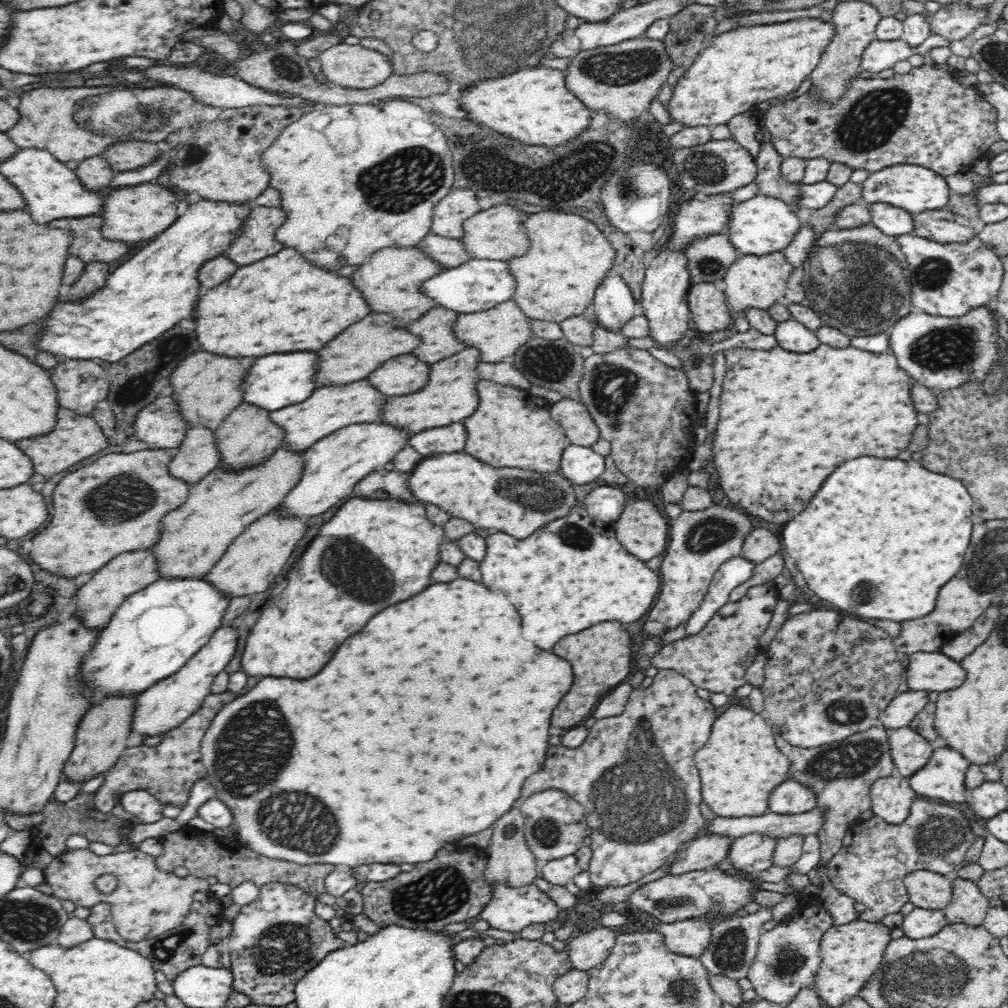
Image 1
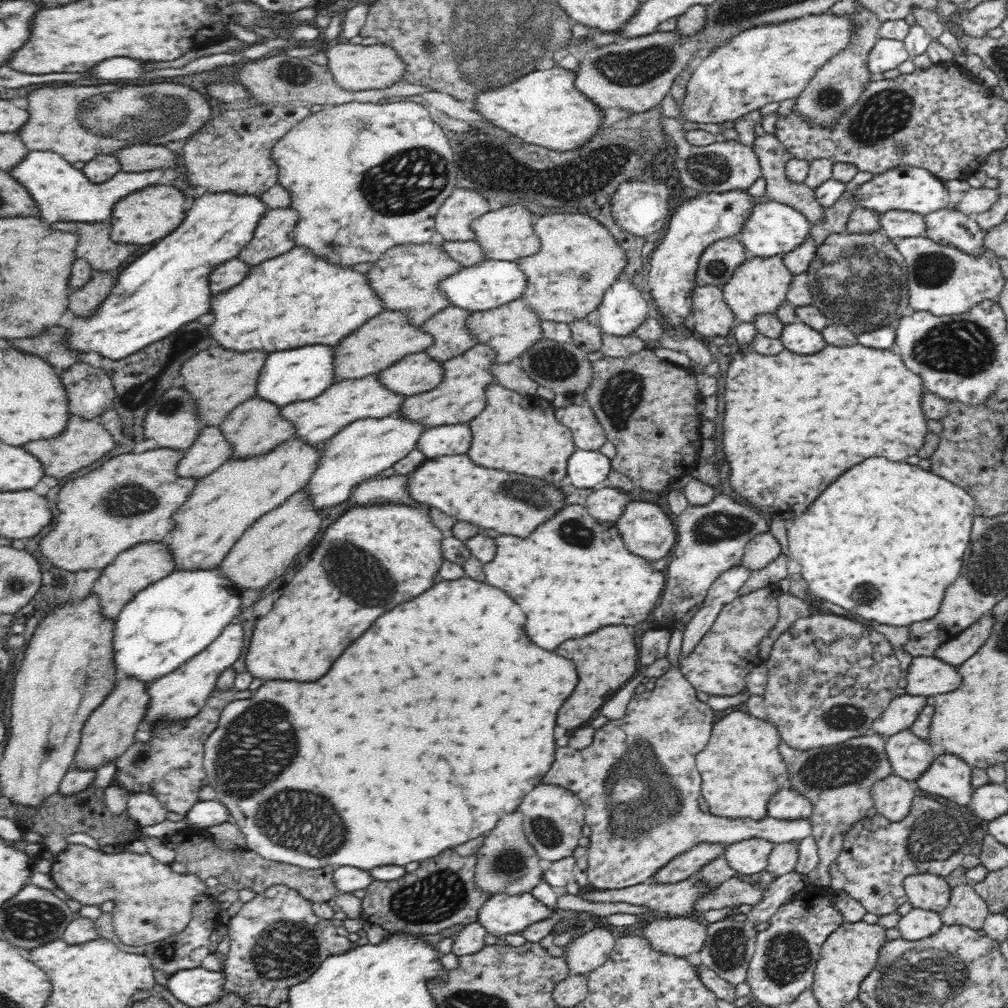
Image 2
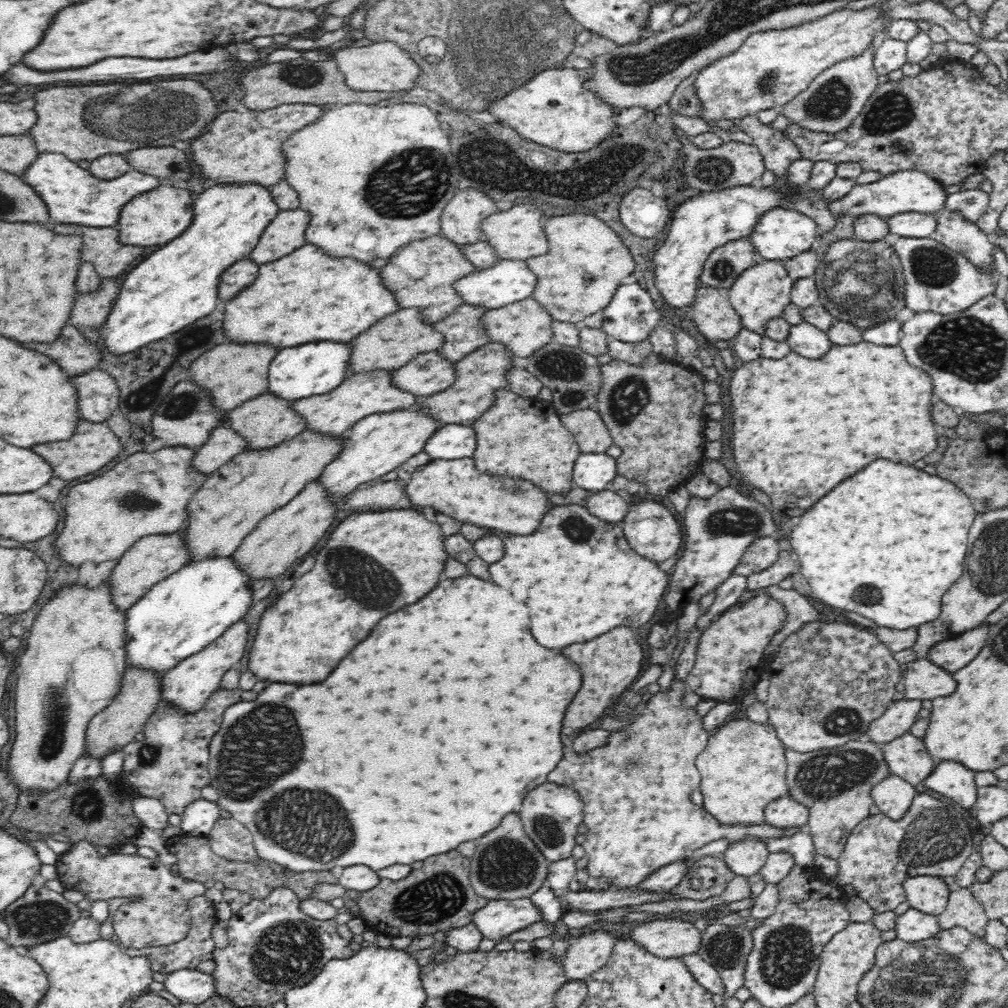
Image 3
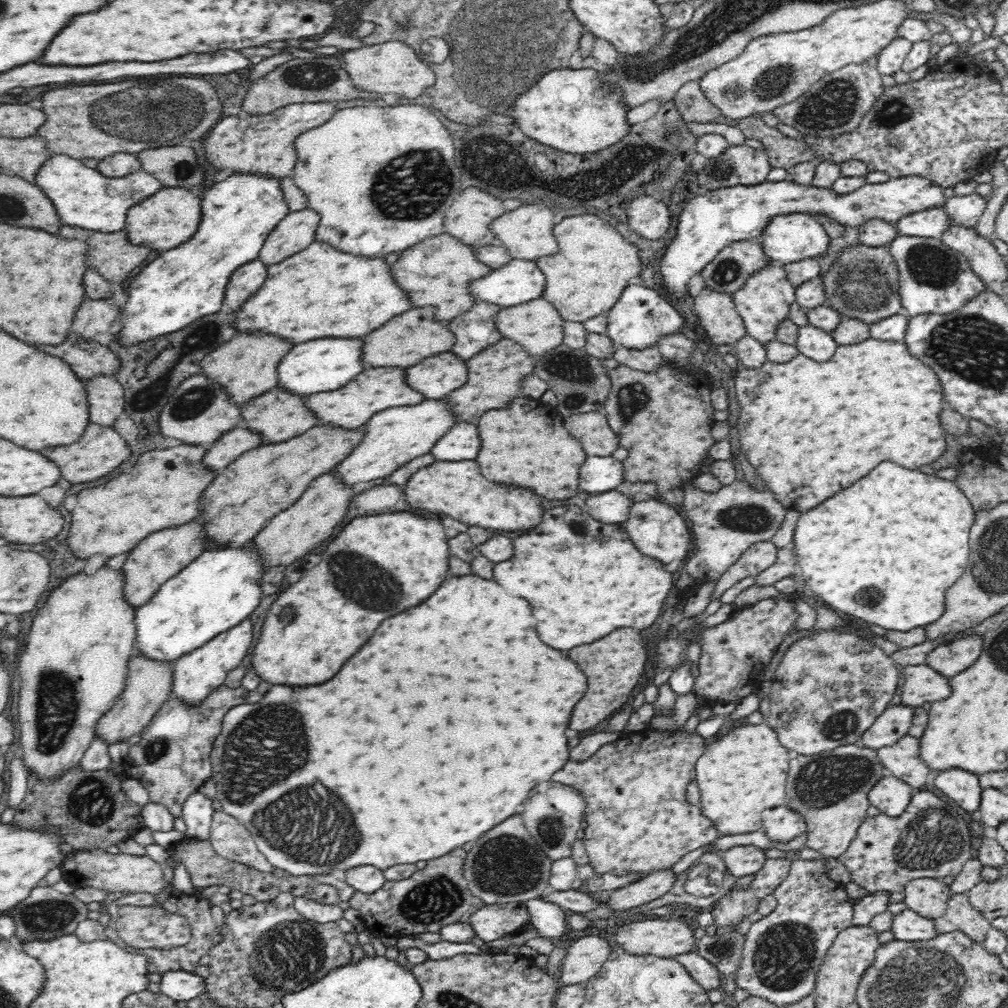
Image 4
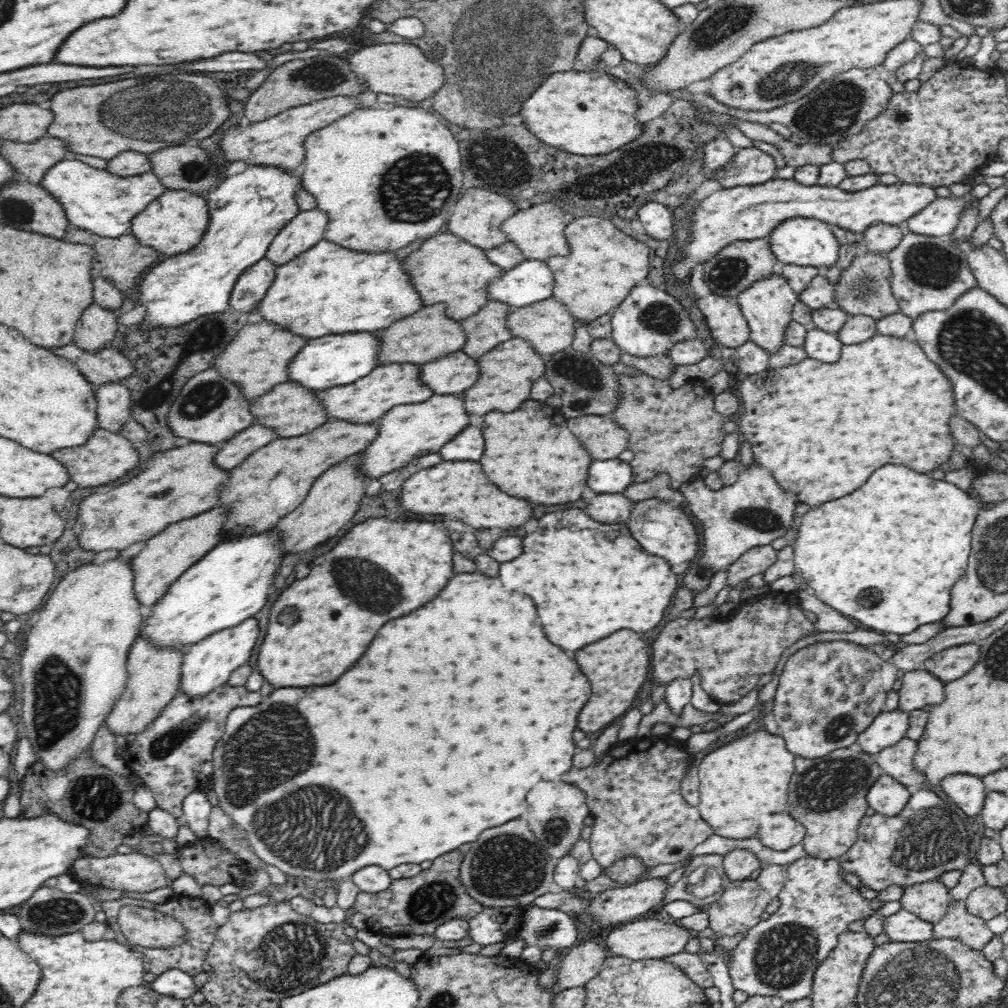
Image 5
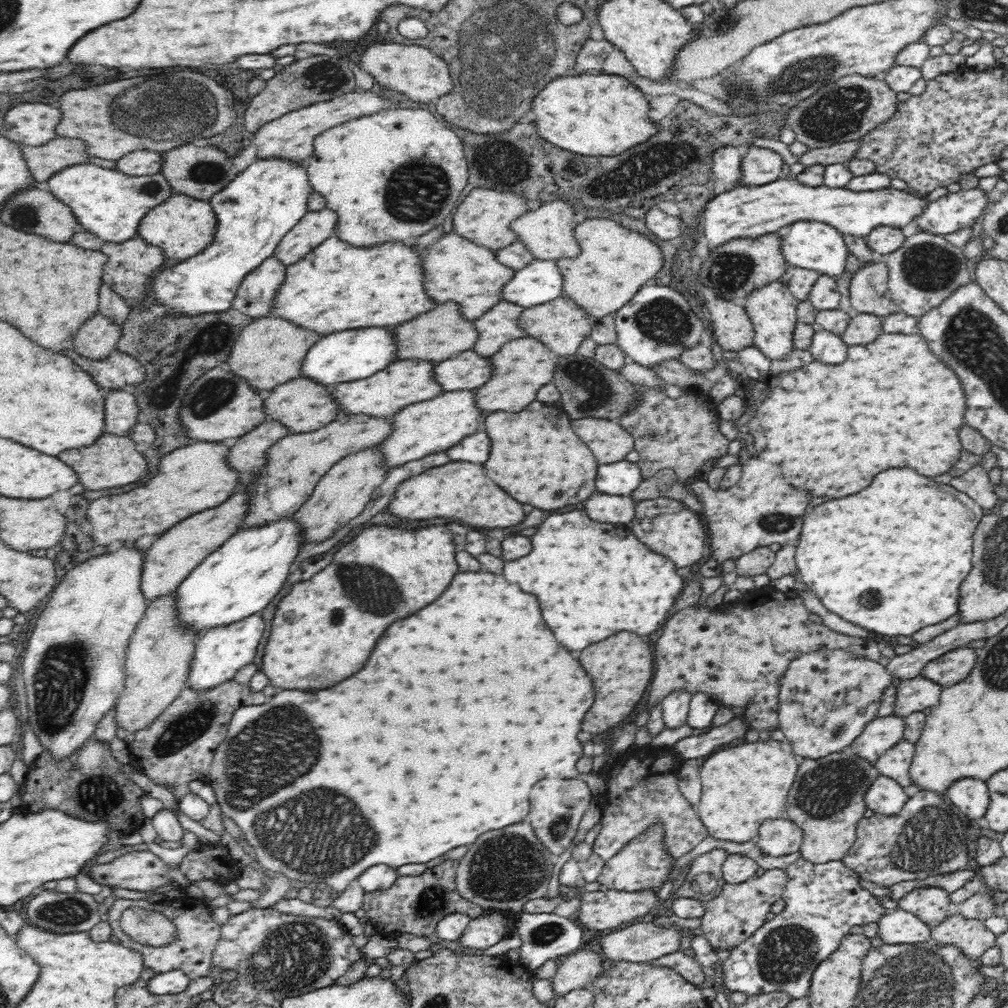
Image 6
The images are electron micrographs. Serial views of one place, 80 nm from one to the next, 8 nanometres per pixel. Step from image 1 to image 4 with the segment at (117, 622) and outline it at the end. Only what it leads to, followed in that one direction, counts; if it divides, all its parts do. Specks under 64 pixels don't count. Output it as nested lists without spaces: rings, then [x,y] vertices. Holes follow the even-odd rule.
[[[251,542],[236,548],[217,547],[204,551],[176,576],[167,580],[148,604],[136,608],[136,650],[154,660],[177,660],[201,648],[222,632],[248,619],[258,608],[264,597],[261,589],[264,573],[266,568],[263,568],[261,554]]]

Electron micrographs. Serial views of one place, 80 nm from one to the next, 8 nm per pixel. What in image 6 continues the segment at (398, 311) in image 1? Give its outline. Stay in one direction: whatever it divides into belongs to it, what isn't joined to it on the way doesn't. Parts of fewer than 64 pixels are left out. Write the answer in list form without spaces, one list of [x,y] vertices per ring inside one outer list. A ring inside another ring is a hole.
[[[453,235],[444,236],[438,243],[424,250],[425,287],[428,296],[439,305],[454,302],[461,306],[462,314],[468,320],[476,320],[492,307],[504,301],[503,288],[513,279],[516,270],[502,264],[495,251],[476,244],[473,240]]]

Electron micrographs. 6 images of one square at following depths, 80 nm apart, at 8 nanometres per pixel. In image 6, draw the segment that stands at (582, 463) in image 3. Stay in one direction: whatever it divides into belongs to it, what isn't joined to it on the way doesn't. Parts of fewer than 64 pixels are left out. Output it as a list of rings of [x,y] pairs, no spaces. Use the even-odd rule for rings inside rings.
[[[621,460],[612,464],[599,464],[596,488],[599,492],[630,497],[644,480],[637,463]]]

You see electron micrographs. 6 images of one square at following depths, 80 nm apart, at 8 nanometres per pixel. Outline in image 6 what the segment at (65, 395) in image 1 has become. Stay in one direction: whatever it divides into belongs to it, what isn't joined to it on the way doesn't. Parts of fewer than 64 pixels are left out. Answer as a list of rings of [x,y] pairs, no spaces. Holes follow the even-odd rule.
[[[107,390],[105,398],[106,432],[132,436],[132,428],[142,421],[136,397],[129,390]]]

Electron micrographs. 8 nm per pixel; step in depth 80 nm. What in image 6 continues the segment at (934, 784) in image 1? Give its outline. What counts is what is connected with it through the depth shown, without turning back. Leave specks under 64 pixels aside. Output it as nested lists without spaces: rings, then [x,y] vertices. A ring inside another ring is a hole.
[[[974,779],[958,780],[946,794],[970,820],[984,817],[991,799],[987,784]]]

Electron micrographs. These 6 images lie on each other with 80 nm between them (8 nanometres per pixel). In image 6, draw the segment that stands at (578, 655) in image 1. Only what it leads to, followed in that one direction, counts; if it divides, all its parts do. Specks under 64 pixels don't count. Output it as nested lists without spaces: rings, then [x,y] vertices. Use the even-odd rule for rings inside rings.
[[[618,632],[610,636],[610,640],[602,640],[582,650],[580,662],[590,678],[602,680],[602,682],[594,682],[596,700],[594,700],[594,708],[590,708],[590,712],[586,712],[584,716],[584,722],[582,722],[584,732],[598,734],[598,732],[606,732],[608,728],[615,727],[616,724],[622,724],[634,712],[636,705],[644,696],[648,684],[651,684],[650,678],[654,678],[652,650],[634,632]]]

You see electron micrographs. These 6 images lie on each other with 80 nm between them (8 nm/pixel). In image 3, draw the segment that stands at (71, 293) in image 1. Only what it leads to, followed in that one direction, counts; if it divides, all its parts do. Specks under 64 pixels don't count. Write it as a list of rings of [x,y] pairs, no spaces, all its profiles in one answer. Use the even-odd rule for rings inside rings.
[[[102,278],[98,292],[76,298],[72,308],[72,326],[80,330],[100,330],[118,296],[120,289],[117,288],[116,281]]]

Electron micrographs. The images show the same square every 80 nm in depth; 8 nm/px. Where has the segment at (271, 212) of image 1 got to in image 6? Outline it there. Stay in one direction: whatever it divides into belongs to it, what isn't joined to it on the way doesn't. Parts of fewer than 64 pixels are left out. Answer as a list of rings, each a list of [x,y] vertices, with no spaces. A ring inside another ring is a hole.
[[[328,208],[308,211],[305,215],[275,248],[273,256],[286,266],[304,259],[314,248],[334,236],[333,232],[338,228],[338,215]]]

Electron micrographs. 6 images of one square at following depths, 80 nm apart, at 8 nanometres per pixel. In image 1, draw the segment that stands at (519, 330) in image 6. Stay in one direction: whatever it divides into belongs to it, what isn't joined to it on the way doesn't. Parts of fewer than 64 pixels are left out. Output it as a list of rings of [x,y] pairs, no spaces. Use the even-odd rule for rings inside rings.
[[[438,306],[406,326],[412,334],[423,340],[412,353],[420,360],[433,365],[439,360],[462,352],[468,346],[455,335],[453,329],[459,316],[458,312]]]

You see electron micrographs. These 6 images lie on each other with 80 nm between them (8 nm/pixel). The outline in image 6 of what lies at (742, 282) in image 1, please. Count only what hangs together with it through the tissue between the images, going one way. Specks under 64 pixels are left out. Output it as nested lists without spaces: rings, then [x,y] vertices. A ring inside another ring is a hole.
[[[780,280],[759,288],[742,302],[754,325],[753,346],[760,350],[766,358],[784,360],[795,348],[793,334],[797,323],[797,306],[799,301],[789,288]]]

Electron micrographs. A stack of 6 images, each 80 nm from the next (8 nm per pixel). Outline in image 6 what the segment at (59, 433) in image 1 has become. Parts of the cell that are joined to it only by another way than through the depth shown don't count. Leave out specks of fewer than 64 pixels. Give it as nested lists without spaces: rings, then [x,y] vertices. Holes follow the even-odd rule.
[[[106,433],[102,440],[98,440],[90,448],[74,448],[70,452],[62,452],[57,457],[62,461],[66,460],[66,464],[70,464],[76,470],[84,488],[90,490],[140,484],[142,479],[148,476],[148,463],[143,455],[143,449],[131,437]]]

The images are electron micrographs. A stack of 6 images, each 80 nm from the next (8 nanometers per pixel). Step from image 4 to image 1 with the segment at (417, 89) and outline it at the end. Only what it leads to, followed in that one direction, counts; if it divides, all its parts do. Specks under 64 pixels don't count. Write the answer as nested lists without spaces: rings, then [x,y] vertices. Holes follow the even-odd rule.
[[[336,44],[321,52],[319,58],[325,78],[344,88],[371,89],[394,75],[388,55],[359,44]]]

